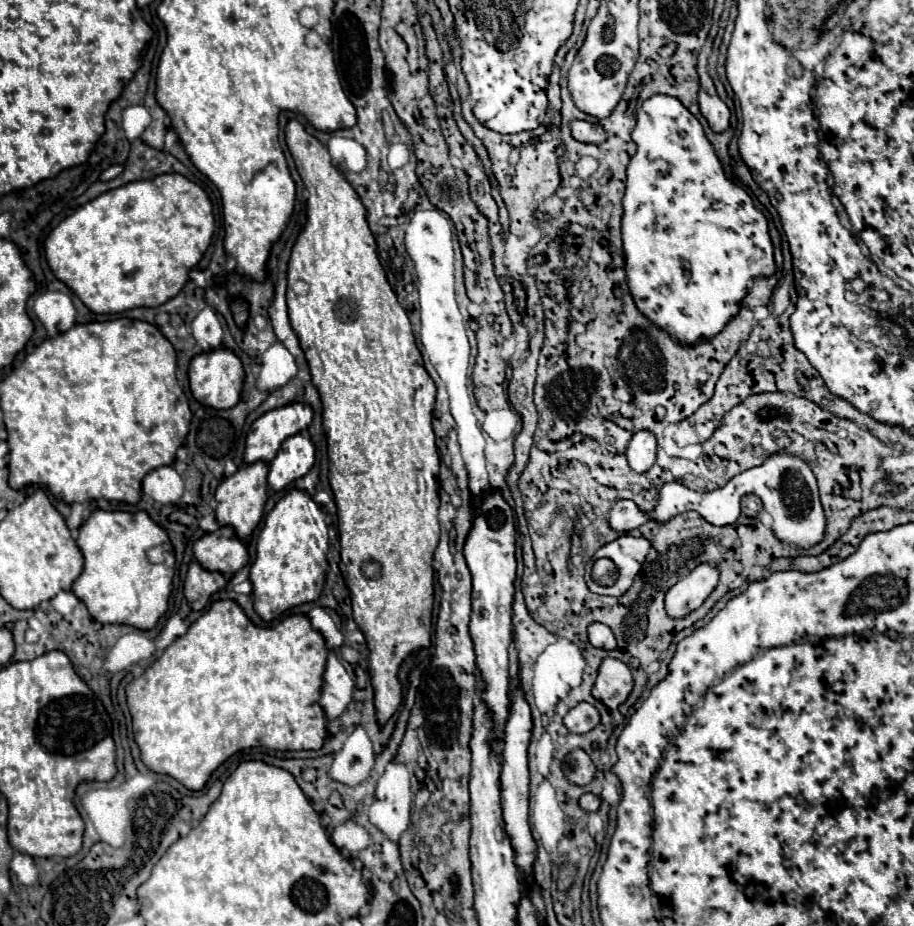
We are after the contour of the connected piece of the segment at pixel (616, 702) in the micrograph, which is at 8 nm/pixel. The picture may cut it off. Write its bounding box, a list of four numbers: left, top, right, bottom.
[593,659,633,709]

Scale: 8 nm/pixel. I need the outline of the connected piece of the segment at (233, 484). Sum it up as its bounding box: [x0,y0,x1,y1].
[215,461,269,539]

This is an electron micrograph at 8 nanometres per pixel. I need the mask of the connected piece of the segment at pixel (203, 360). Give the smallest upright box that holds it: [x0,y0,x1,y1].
[189,347,245,409]

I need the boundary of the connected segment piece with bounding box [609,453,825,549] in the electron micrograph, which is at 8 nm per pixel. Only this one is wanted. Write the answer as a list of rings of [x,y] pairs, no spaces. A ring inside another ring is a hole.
[[[791,453],[773,455],[763,465],[743,471],[741,475],[731,479],[723,489],[715,489],[711,493],[697,493],[697,491],[691,491],[675,481],[667,483],[661,487],[659,503],[651,511],[641,511],[633,501],[619,499],[611,507],[609,527],[615,529],[617,533],[629,533],[647,521],[665,523],[665,521],[673,519],[675,515],[685,513],[689,509],[697,511],[701,517],[705,517],[709,523],[713,523],[715,526],[731,525],[741,514],[741,499],[750,493],[761,497],[765,511],[773,517],[771,529],[779,541],[783,541],[787,545],[797,545],[797,549],[811,549],[825,537],[825,515],[823,515],[821,501],[819,501],[815,475],[805,461],[801,461],[799,457],[795,457]]]

